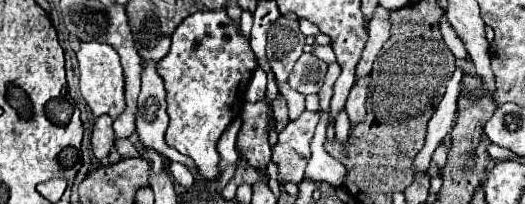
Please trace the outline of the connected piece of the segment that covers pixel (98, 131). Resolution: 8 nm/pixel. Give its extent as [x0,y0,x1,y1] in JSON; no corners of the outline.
[90,115,114,159]

